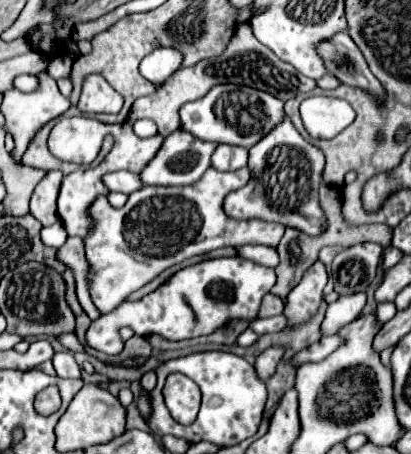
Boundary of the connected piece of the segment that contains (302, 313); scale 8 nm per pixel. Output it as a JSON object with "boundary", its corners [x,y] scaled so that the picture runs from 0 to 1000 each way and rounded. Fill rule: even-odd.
{"boundary":[[[766,575],[732,610],[732,619],[713,632],[698,654],[698,676],[689,694],[703,703],[703,720],[747,707],[786,659],[786,632],[796,623],[796,597],[781,575]]]}

